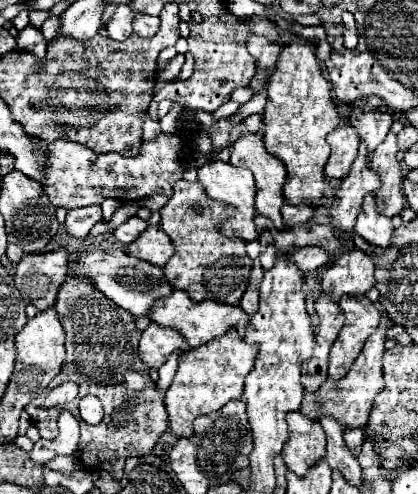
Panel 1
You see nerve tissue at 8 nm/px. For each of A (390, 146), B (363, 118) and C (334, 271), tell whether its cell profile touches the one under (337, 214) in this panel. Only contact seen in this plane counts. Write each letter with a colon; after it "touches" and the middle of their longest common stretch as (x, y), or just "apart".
A: touches (375, 172)
B: touches (366, 147)
C: apart

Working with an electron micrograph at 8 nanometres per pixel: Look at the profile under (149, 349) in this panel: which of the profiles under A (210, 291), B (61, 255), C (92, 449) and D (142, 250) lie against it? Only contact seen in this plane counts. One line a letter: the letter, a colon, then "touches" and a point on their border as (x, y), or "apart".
A: apart
B: apart
C: touches (138, 353)
D: apart

